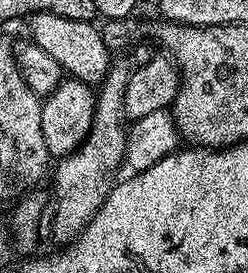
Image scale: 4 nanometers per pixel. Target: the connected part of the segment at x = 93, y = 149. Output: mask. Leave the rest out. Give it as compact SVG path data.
M117 59L114 60L111 64L111 67L109 71L106 73L103 80L100 82L100 85L98 86L97 92L96 92L96 101L95 101L95 111L94 111L94 121L90 125L90 131L89 135L86 137L86 139L72 152L69 156L65 156L60 158L56 162L56 169L54 166L53 174L51 177L51 180L53 179L53 217L51 219L51 233L55 240L57 241L63 241L59 243L67 243L71 240L74 240L76 237L79 236L79 234L82 233L83 229L89 224L89 222L92 221L93 216L96 214L97 210L99 210L103 205L105 199L108 197L108 195L111 193L111 188L115 184L115 173L120 165L122 166L122 163L124 162L124 156L125 156L125 147L127 145L127 123L124 118L124 97L125 97L125 90L128 86L128 80L131 78L131 67L130 64L128 65L123 62L119 61L123 59Z

